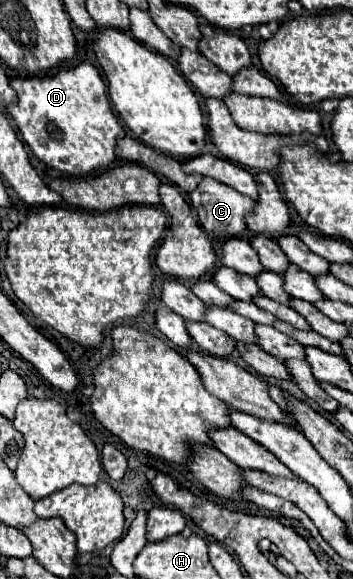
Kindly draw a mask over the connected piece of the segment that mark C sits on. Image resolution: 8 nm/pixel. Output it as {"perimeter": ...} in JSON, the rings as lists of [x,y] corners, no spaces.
{"perimeter":[[[203,178],[189,196],[199,224],[207,232],[221,236],[243,236],[247,232],[243,218],[253,210],[253,198],[237,194],[237,190],[229,190],[229,186],[221,186],[211,178]]]}

